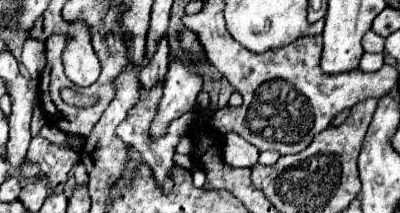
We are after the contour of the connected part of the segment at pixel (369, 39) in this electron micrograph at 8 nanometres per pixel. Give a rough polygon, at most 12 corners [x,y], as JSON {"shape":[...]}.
{"shape":[[374,31],[362,39],[362,49],[384,51],[384,39]]}

